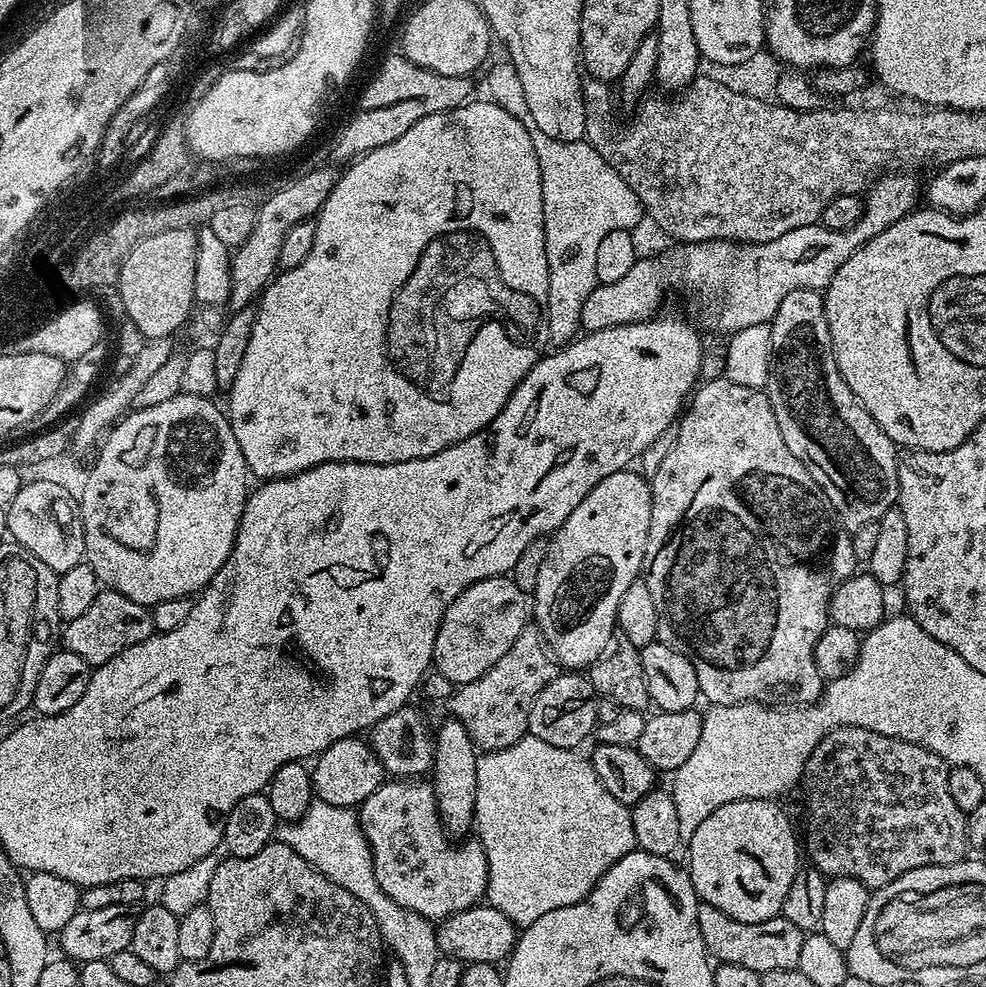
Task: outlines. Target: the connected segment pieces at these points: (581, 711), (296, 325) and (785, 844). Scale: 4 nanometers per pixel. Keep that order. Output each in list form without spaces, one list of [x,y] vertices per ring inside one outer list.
[[[558,674],[534,698],[534,706],[530,706],[530,722],[528,730],[534,738],[542,738],[542,742],[550,742],[550,746],[579,749],[580,743],[587,736],[595,733],[597,694],[594,686],[584,674]]]
[[[481,98],[481,100],[476,100],[476,101],[475,101],[475,100],[476,100],[476,99],[473,99],[473,100],[472,100],[472,101],[471,101],[471,102],[469,102],[469,103],[466,103],[466,104],[462,104],[462,105],[460,105],[460,107],[459,107],[459,108],[452,108],[452,109],[450,109],[450,110],[449,110],[449,111],[448,111],[448,112],[439,112],[439,113],[438,113],[438,114],[430,114],[430,115],[429,115],[429,116],[427,116],[427,117],[426,117],[426,118],[422,118],[422,119],[421,119],[421,120],[419,120],[419,121],[418,121],[418,122],[414,122],[414,126],[410,126],[410,130],[406,130],[406,134],[402,134],[402,138],[394,138],[394,142],[386,142],[386,146],[378,146],[378,147],[377,147],[377,148],[375,148],[375,149],[374,149],[374,150],[370,150],[370,151],[369,151],[369,152],[366,152],[366,153],[363,153],[363,155],[361,155],[361,156],[360,156],[360,157],[359,157],[359,158],[357,158],[357,159],[355,159],[355,160],[353,160],[353,161],[351,161],[351,163],[349,163],[349,164],[348,164],[348,165],[347,165],[347,167],[345,167],[345,168],[348,168],[348,169],[346,169],[346,170],[345,170],[345,172],[344,172],[344,173],[342,173],[342,174],[341,174],[341,173],[339,173],[339,176],[338,176],[338,179],[337,179],[337,181],[336,181],[336,185],[334,185],[334,187],[332,187],[332,189],[331,189],[331,190],[330,190],[330,194],[329,194],[329,195],[328,195],[328,197],[327,197],[327,198],[326,198],[326,202],[325,202],[325,203],[324,203],[324,204],[323,204],[323,206],[322,206],[322,207],[320,207],[320,211],[319,211],[319,213],[318,213],[318,215],[317,215],[317,216],[316,216],[316,217],[315,217],[315,222],[316,222],[316,233],[315,233],[315,234],[314,234],[314,247],[313,247],[313,248],[311,248],[311,250],[310,250],[310,254],[306,254],[306,258],[305,258],[305,259],[304,259],[304,261],[302,261],[302,262],[301,262],[301,263],[300,263],[300,264],[299,264],[299,265],[298,265],[298,266],[294,266],[294,267],[293,267],[293,268],[285,268],[285,269],[283,269],[283,271],[281,271],[281,272],[280,272],[280,273],[279,273],[279,274],[277,274],[277,275],[275,275],[275,276],[273,276],[273,277],[272,277],[272,279],[271,279],[271,280],[269,280],[269,281],[268,281],[268,285],[266,285],[266,286],[265,286],[265,288],[264,288],[264,290],[263,290],[263,292],[261,292],[261,293],[260,293],[260,295],[259,295],[259,297],[258,297],[258,307],[257,307],[257,308],[256,308],[256,321],[255,321],[255,322],[254,322],[254,326],[253,326],[253,327],[252,327],[252,329],[251,329],[251,330],[250,330],[250,342],[246,342],[246,355],[244,355],[244,357],[242,357],[242,366],[241,366],[241,368],[240,368],[240,369],[238,369],[238,378],[234,378],[234,382],[233,382],[233,383],[232,383],[232,387],[231,387],[231,389],[230,389],[230,391],[229,391],[229,392],[228,392],[228,393],[227,393],[227,396],[228,396],[228,395],[229,395],[229,396],[228,396],[228,408],[227,408],[227,404],[226,404],[226,415],[227,415],[227,417],[228,417],[228,421],[229,421],[229,422],[230,422],[230,426],[231,426],[231,427],[232,427],[232,429],[233,429],[233,430],[234,430],[234,438],[238,438],[238,446],[239,446],[239,447],[240,447],[240,449],[241,449],[241,450],[242,450],[242,458],[246,458],[246,466],[247,466],[247,467],[248,467],[248,471],[249,471],[249,473],[251,473],[251,475],[252,475],[252,476],[253,476],[253,477],[255,477],[255,479],[256,479],[256,476],[257,476],[257,478],[258,478],[258,479],[257,479],[257,481],[260,481],[260,482],[263,482],[263,481],[265,481],[265,480],[277,480],[277,479],[278,479],[278,478],[282,478],[282,477],[283,477],[283,476],[293,476],[293,475],[294,475],[294,474],[298,474],[298,473],[299,473],[299,472],[301,472],[301,471],[302,471],[302,470],[310,470],[310,469],[311,469],[311,468],[312,468],[312,467],[314,467],[314,465],[315,465],[315,464],[325,464],[325,463],[326,463],[326,462],[330,462],[330,461],[331,461],[331,460],[353,460],[353,461],[354,461],[354,462],[362,462],[362,463],[363,463],[363,464],[393,464],[393,463],[394,463],[394,462],[410,462],[410,461],[411,461],[411,460],[413,460],[413,459],[414,459],[414,458],[426,458],[426,457],[427,457],[427,456],[429,456],[429,455],[430,455],[430,454],[438,454],[438,450],[446,450],[446,446],[450,446],[450,445],[451,445],[451,444],[457,444],[457,443],[458,443],[458,442],[462,442],[462,441],[463,441],[463,440],[465,440],[465,439],[466,439],[466,438],[470,438],[470,437],[471,437],[471,436],[473,436],[473,435],[474,435],[474,434],[478,434],[478,433],[479,433],[479,432],[481,432],[481,431],[482,431],[482,429],[483,429],[483,428],[486,428],[486,427],[487,427],[487,426],[488,426],[488,423],[490,423],[490,421],[492,421],[492,420],[493,420],[493,419],[494,419],[494,417],[496,417],[496,415],[497,415],[497,414],[499,414],[499,412],[500,412],[500,411],[501,411],[501,410],[502,410],[502,406],[506,406],[506,402],[507,402],[507,401],[508,401],[508,399],[509,399],[509,398],[510,398],[510,394],[514,394],[514,390],[515,390],[515,389],[516,389],[516,388],[517,388],[517,386],[518,386],[518,385],[519,385],[519,384],[520,384],[520,383],[521,383],[521,382],[522,382],[522,378],[526,378],[526,374],[527,374],[527,373],[528,373],[528,372],[529,372],[529,371],[530,371],[530,369],[532,369],[532,367],[533,367],[533,366],[535,366],[535,364],[536,364],[536,361],[537,361],[537,360],[539,360],[539,359],[540,359],[540,357],[541,357],[541,355],[542,355],[542,353],[543,353],[543,352],[544,352],[544,351],[545,351],[545,348],[544,348],[544,344],[545,344],[545,345],[547,345],[547,344],[548,344],[548,343],[549,343],[549,339],[548,339],[548,263],[547,263],[547,262],[546,262],[546,250],[545,250],[545,249],[544,249],[544,211],[543,211],[543,210],[542,210],[542,182],[541,182],[541,181],[540,181],[540,171],[539,171],[539,170],[538,170],[538,158],[537,158],[537,157],[536,157],[536,155],[535,155],[535,154],[534,154],[534,142],[530,142],[530,134],[529,134],[529,133],[528,133],[528,131],[527,131],[527,130],[526,130],[526,126],[522,126],[522,122],[518,122],[518,118],[514,118],[514,114],[506,114],[506,110],[502,110],[502,106],[498,106],[498,105],[497,105],[497,104],[496,104],[496,103],[495,103],[495,102],[493,102],[493,100],[490,100],[490,99],[487,99],[487,98]]]
[[[775,799],[726,802],[726,806],[718,806],[710,818],[703,820],[702,826],[698,826],[686,841],[686,871],[697,897],[738,922],[766,922],[781,915],[790,882],[794,882],[794,874],[802,867],[802,848],[798,843],[797,829],[796,832],[792,829],[787,814],[776,804],[779,803]]]

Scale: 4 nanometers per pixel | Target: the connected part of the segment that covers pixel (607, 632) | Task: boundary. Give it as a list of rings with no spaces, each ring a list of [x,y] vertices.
[[[625,470],[602,478],[598,486],[574,506],[570,518],[551,533],[546,550],[546,562],[538,570],[538,582],[530,594],[530,612],[534,623],[544,635],[545,645],[557,665],[564,670],[584,670],[609,651],[612,632],[617,631],[616,615],[622,594],[641,575],[646,554],[646,538],[650,534],[652,485],[636,470]]]

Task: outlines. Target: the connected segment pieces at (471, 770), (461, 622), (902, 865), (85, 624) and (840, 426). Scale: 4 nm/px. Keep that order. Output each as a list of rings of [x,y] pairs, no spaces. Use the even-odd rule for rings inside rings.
[[[451,718],[434,732],[436,753],[432,759],[430,783],[436,795],[436,808],[440,812],[440,820],[445,829],[453,837],[463,837],[469,827],[474,824],[476,814],[476,787],[478,786],[478,774],[476,773],[476,758],[478,749],[473,744],[470,734],[462,722]]]
[[[491,576],[464,588],[450,604],[439,624],[433,665],[454,686],[476,681],[514,644],[528,622],[528,600],[511,577]]]
[[[846,726],[836,728],[833,732],[828,732],[814,746],[814,754],[804,767],[802,777],[802,789],[804,788],[804,832],[802,828],[802,848],[810,859],[811,867],[817,868],[824,873],[825,877],[854,878],[862,882],[870,890],[875,890],[894,882],[894,878],[902,878],[910,870],[918,870],[922,866],[946,866],[959,860],[965,859],[969,855],[970,847],[967,838],[967,815],[962,810],[958,810],[954,797],[950,794],[950,782],[948,781],[949,765],[944,763],[944,759],[914,742],[906,742],[898,738],[890,738],[886,734],[878,734],[874,730],[866,730],[858,726]]]
[[[102,590],[86,614],[67,621],[62,628],[62,644],[69,652],[78,654],[93,666],[110,662],[114,654],[126,650],[130,644],[137,644],[154,635],[151,611],[138,602],[130,602],[122,594],[111,590]]]
[[[815,288],[790,290],[790,294],[782,298],[782,306],[778,306],[770,323],[766,391],[774,418],[778,418],[778,430],[782,430],[786,446],[790,446],[790,454],[810,470],[810,478],[818,482],[822,494],[826,494],[828,505],[840,517],[845,528],[853,530],[880,520],[882,514],[886,514],[886,510],[890,510],[900,498],[896,461],[898,446],[884,433],[882,426],[874,422],[866,406],[858,402],[854,390],[846,386],[846,378],[842,378],[838,370],[823,295]]]

